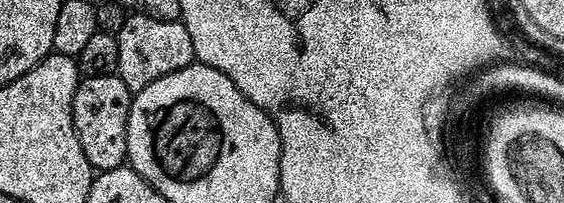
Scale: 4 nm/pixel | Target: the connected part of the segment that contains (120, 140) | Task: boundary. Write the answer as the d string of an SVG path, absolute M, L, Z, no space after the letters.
M116 74L107 76L85 76L77 85L73 101L73 123L79 136L79 144L83 144L83 156L93 165L94 171L100 172L126 165L127 152L127 120L131 92L127 84Z

